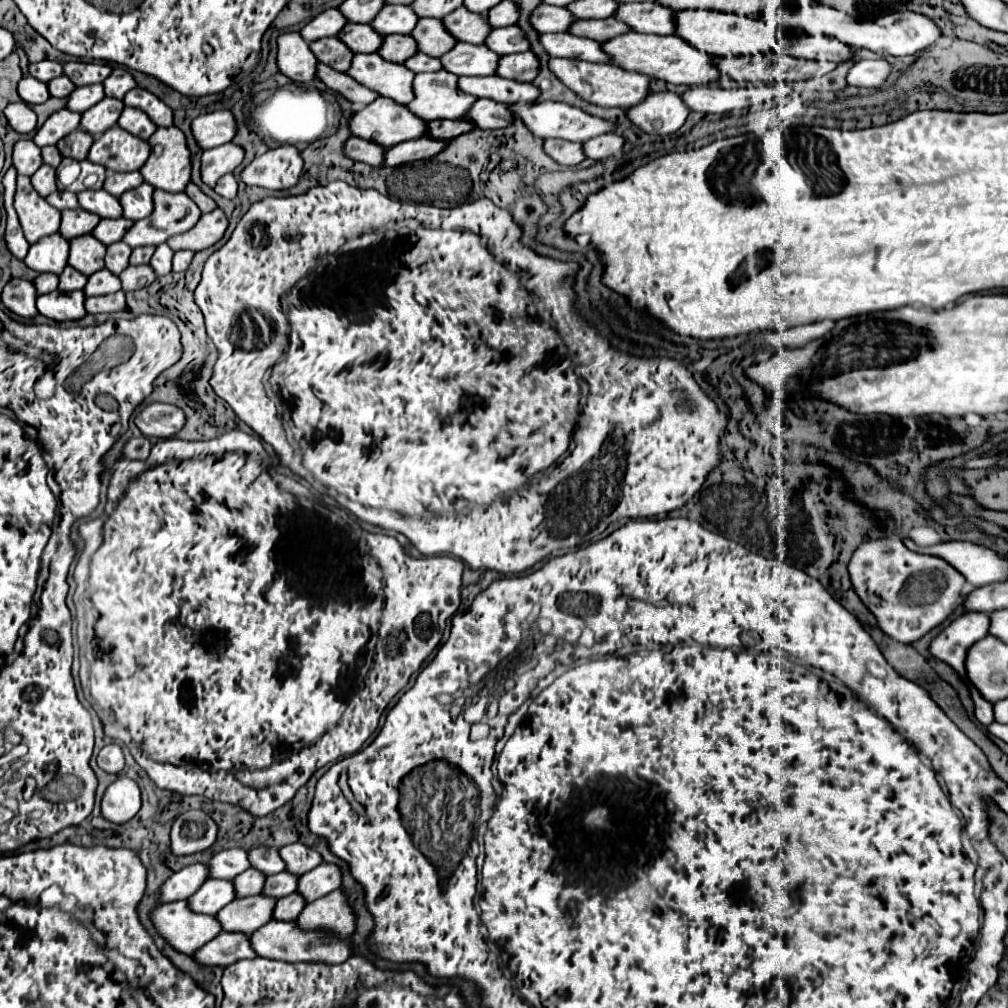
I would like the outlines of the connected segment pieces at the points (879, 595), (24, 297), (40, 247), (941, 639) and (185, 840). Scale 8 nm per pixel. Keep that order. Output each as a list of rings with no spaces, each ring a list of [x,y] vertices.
[[[899,538],[867,540],[859,546],[849,562],[851,582],[863,604],[875,614],[879,628],[905,644],[919,640],[923,634],[943,624],[955,604],[961,600],[965,584],[963,574],[943,562],[943,558],[911,552]]]
[[[23,278],[9,280],[7,286],[3,288],[1,300],[11,312],[15,312],[19,316],[31,318],[37,314],[37,308],[35,308],[37,290],[35,290],[35,284],[29,280],[23,280]]]
[[[55,232],[31,244],[25,256],[25,264],[35,272],[61,274],[63,268],[67,266],[67,256],[69,256],[69,240],[63,238],[59,232]]]
[[[967,612],[953,620],[933,642],[931,654],[943,662],[949,662],[957,674],[965,680],[965,658],[967,650],[989,634],[989,614]]]
[[[189,810],[175,818],[171,828],[171,850],[175,856],[203,852],[217,840],[219,828],[203,810]]]

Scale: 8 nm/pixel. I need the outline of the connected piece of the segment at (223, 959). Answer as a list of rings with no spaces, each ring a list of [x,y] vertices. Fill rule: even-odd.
[[[223,932],[195,952],[195,960],[205,966],[229,966],[243,958],[255,958],[247,934]]]

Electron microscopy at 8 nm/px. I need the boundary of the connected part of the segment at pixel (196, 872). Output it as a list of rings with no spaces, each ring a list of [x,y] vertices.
[[[191,864],[175,872],[161,890],[161,900],[163,902],[175,902],[175,900],[187,900],[203,882],[209,880],[209,870],[207,864]]]

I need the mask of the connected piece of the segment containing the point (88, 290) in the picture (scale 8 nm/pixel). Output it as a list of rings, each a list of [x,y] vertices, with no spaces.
[[[101,268],[99,272],[89,276],[89,282],[85,286],[85,296],[103,296],[103,294],[113,294],[121,288],[119,278],[109,272],[107,268]]]

